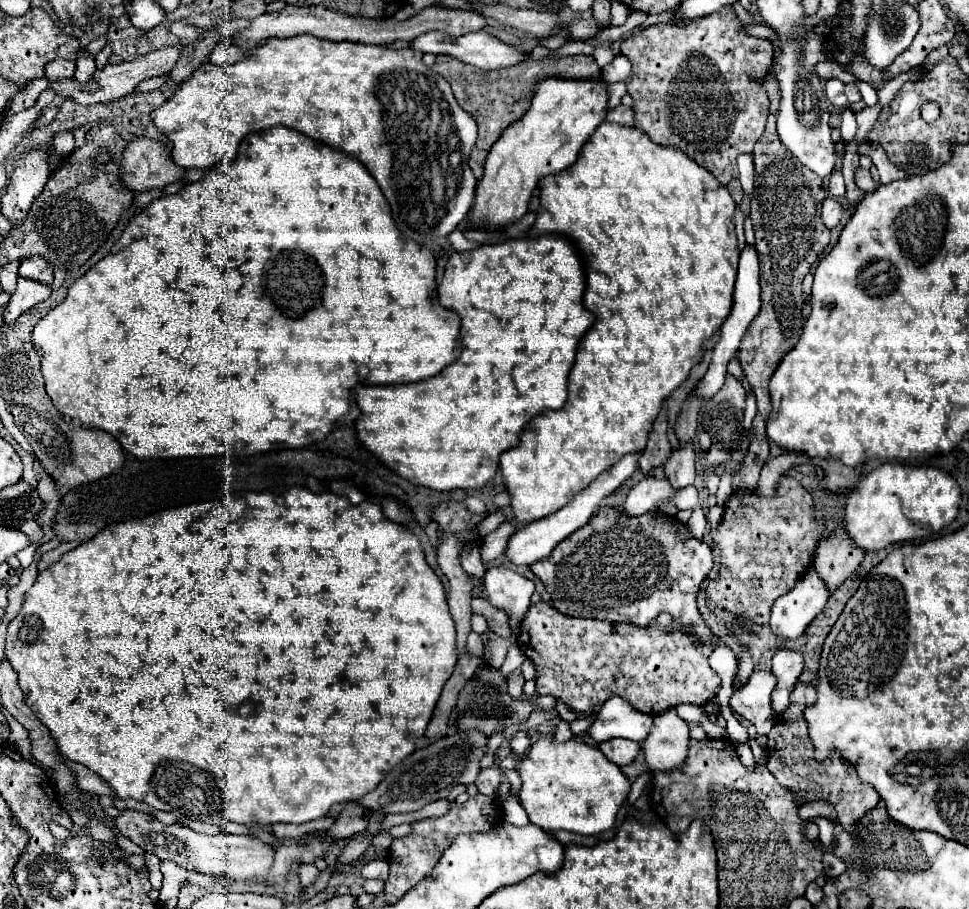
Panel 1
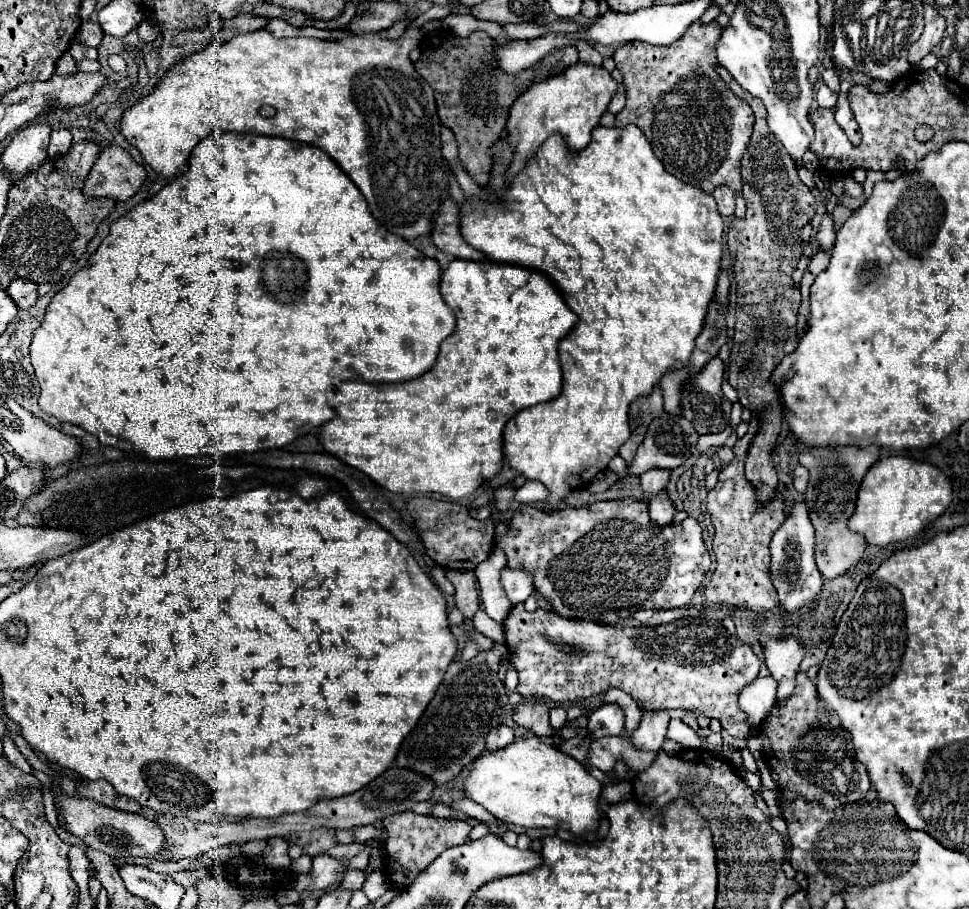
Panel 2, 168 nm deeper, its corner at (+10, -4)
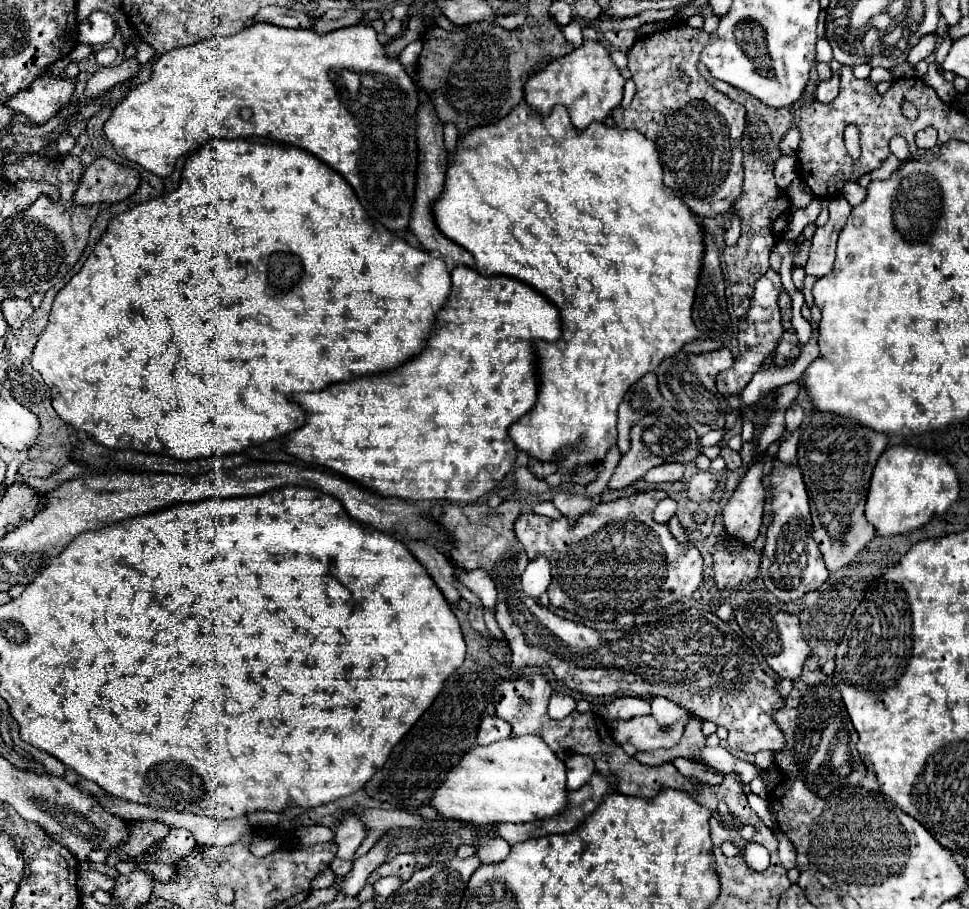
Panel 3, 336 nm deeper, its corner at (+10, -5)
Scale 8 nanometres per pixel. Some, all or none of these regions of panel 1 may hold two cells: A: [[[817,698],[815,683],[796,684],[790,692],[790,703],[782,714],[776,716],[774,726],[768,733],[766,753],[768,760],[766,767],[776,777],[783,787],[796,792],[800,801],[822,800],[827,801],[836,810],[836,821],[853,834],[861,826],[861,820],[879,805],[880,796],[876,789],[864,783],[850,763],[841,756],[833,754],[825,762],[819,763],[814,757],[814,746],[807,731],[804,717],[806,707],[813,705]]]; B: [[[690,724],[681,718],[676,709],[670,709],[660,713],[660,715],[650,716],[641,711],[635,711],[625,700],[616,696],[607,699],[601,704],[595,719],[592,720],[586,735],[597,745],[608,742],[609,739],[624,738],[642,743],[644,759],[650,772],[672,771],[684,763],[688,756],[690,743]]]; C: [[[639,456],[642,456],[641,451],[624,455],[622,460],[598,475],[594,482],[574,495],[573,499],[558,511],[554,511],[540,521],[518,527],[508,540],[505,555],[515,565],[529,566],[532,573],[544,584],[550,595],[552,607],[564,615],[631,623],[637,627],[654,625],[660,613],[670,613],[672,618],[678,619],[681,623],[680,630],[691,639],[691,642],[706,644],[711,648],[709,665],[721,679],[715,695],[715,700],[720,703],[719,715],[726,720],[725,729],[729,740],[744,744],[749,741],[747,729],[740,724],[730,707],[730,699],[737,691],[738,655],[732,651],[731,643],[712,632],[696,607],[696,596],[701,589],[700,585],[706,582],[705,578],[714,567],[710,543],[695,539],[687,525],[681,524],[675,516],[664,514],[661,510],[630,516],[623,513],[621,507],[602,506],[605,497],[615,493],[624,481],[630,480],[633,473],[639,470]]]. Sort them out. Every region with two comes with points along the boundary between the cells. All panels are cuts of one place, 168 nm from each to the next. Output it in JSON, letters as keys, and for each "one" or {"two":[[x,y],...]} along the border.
{"A":"one","B":{"two":[[653,716],[652,725],[642,743]]},"C":{"two":[[602,506],[581,527],[566,536],[547,556],[528,565]]}}

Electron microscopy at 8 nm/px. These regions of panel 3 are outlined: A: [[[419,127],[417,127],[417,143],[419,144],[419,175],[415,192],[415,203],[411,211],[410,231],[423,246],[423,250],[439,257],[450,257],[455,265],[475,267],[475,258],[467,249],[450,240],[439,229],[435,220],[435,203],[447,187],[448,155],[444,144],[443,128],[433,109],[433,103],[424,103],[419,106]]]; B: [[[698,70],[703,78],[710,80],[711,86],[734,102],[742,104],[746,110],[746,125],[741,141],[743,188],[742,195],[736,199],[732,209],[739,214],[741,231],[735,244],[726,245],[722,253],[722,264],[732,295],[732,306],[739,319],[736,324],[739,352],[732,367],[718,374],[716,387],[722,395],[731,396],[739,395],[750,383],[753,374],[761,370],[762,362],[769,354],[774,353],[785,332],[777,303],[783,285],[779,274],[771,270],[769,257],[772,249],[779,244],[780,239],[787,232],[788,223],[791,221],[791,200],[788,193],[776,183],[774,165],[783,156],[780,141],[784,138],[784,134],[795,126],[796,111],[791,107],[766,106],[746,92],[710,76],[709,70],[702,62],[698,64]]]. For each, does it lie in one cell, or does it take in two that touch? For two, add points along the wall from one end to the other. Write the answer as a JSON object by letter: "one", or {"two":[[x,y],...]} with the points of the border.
{"A":"one","B":{"two":[[770,269],[755,282],[747,312],[739,319]]}}

